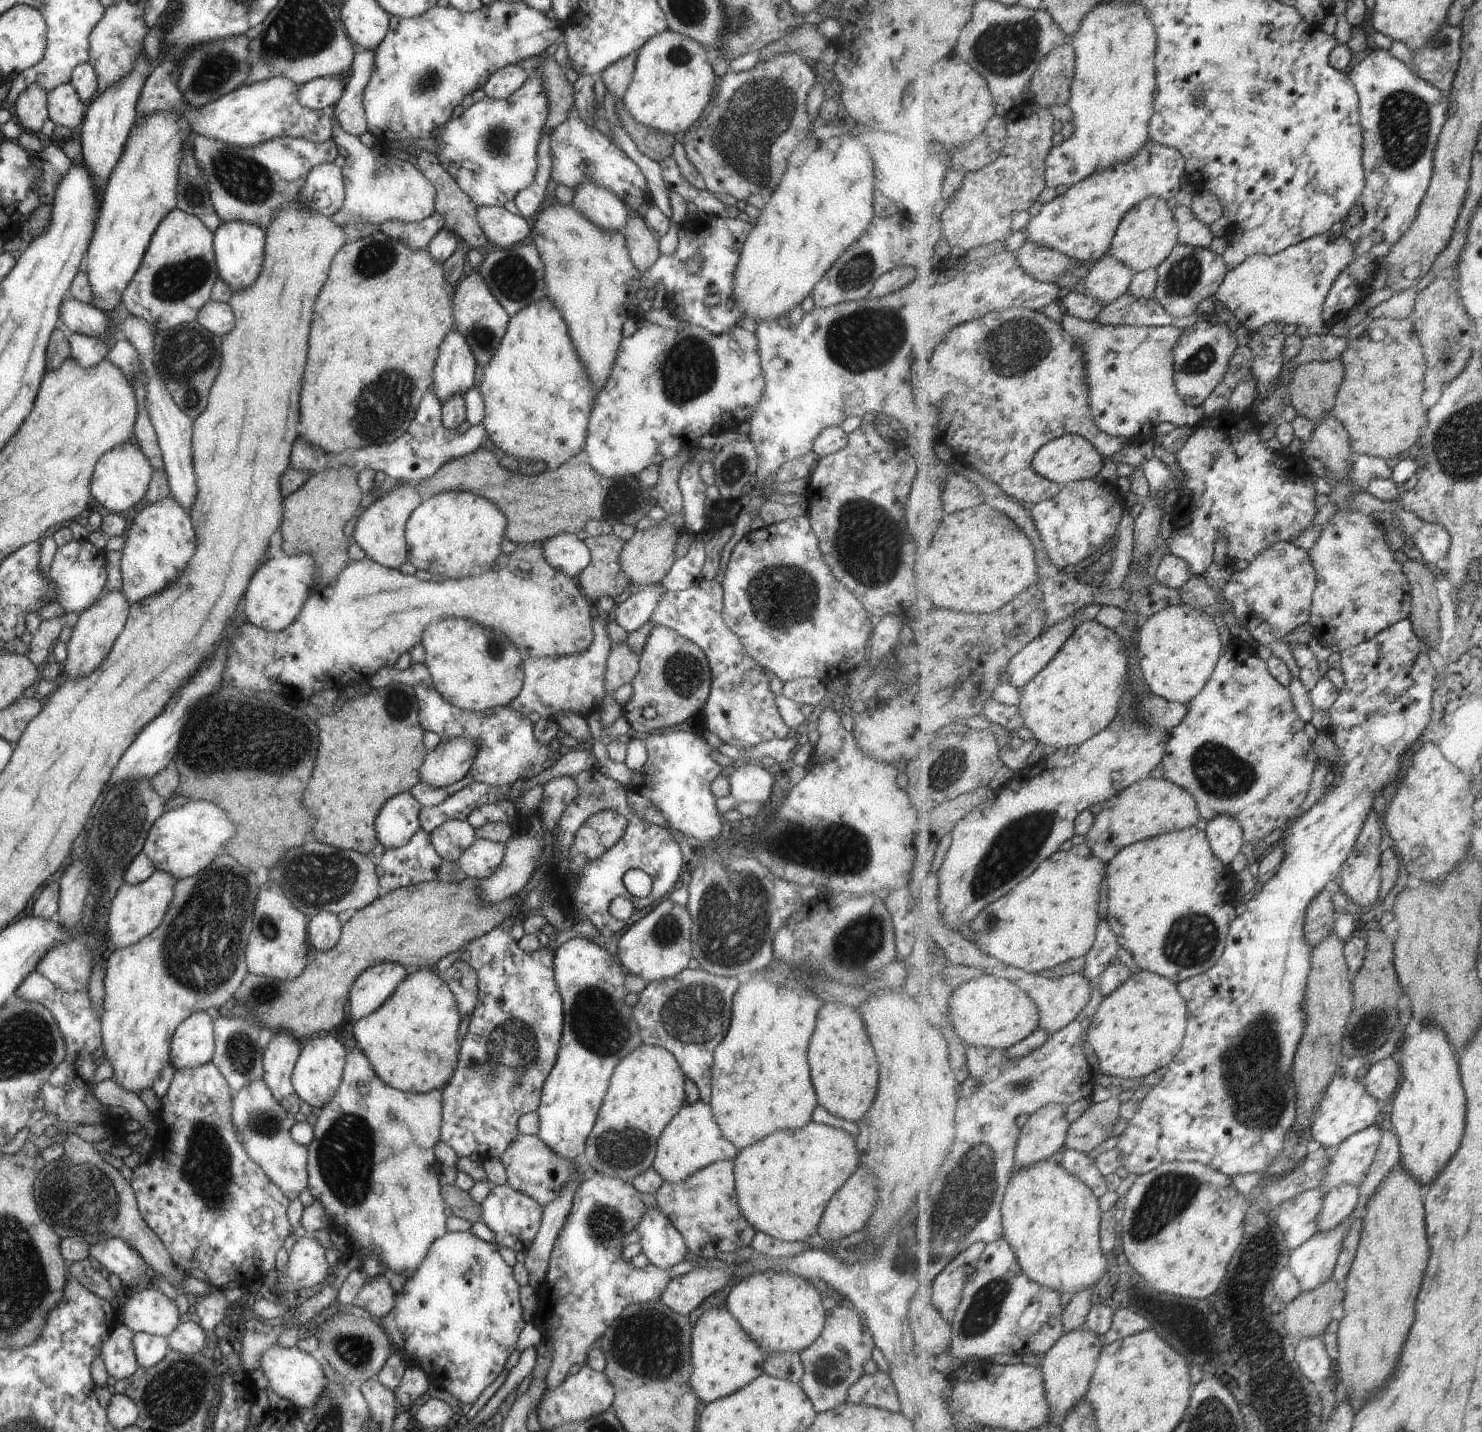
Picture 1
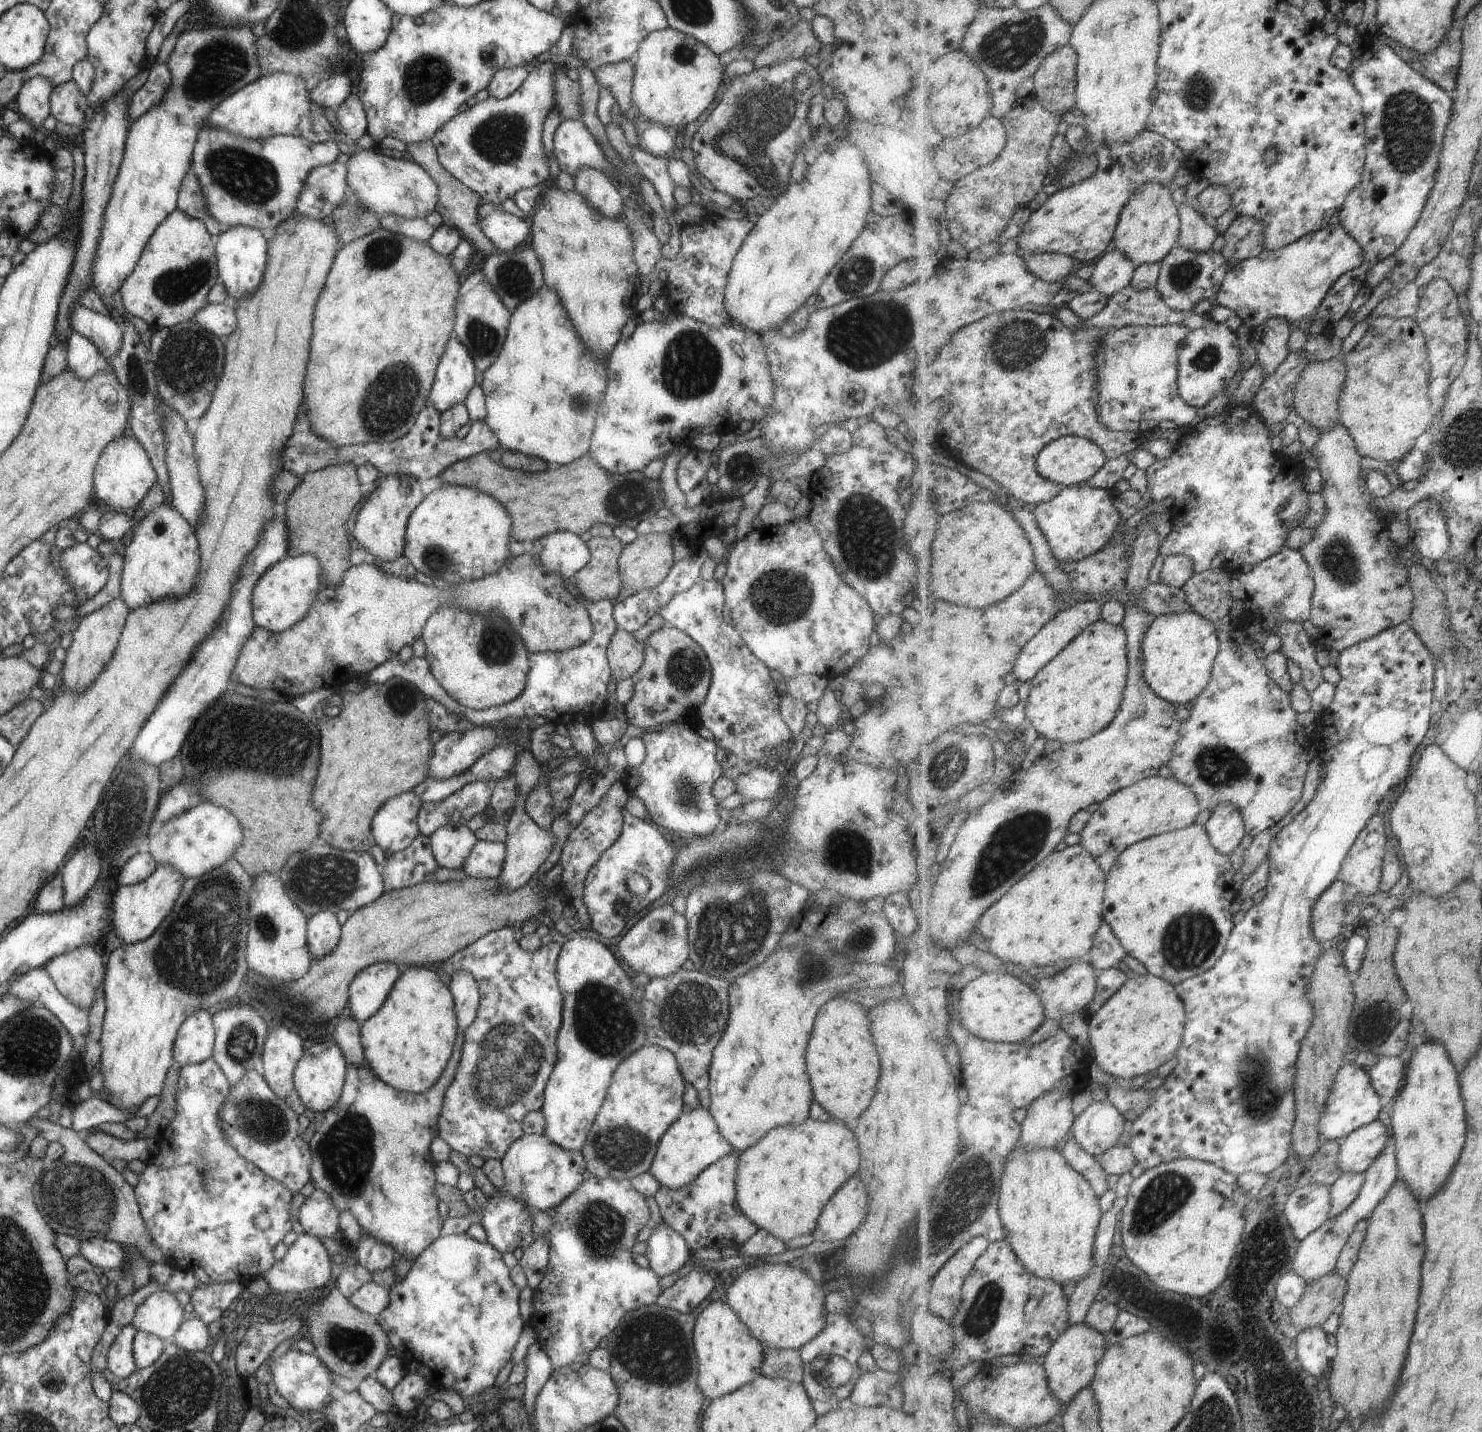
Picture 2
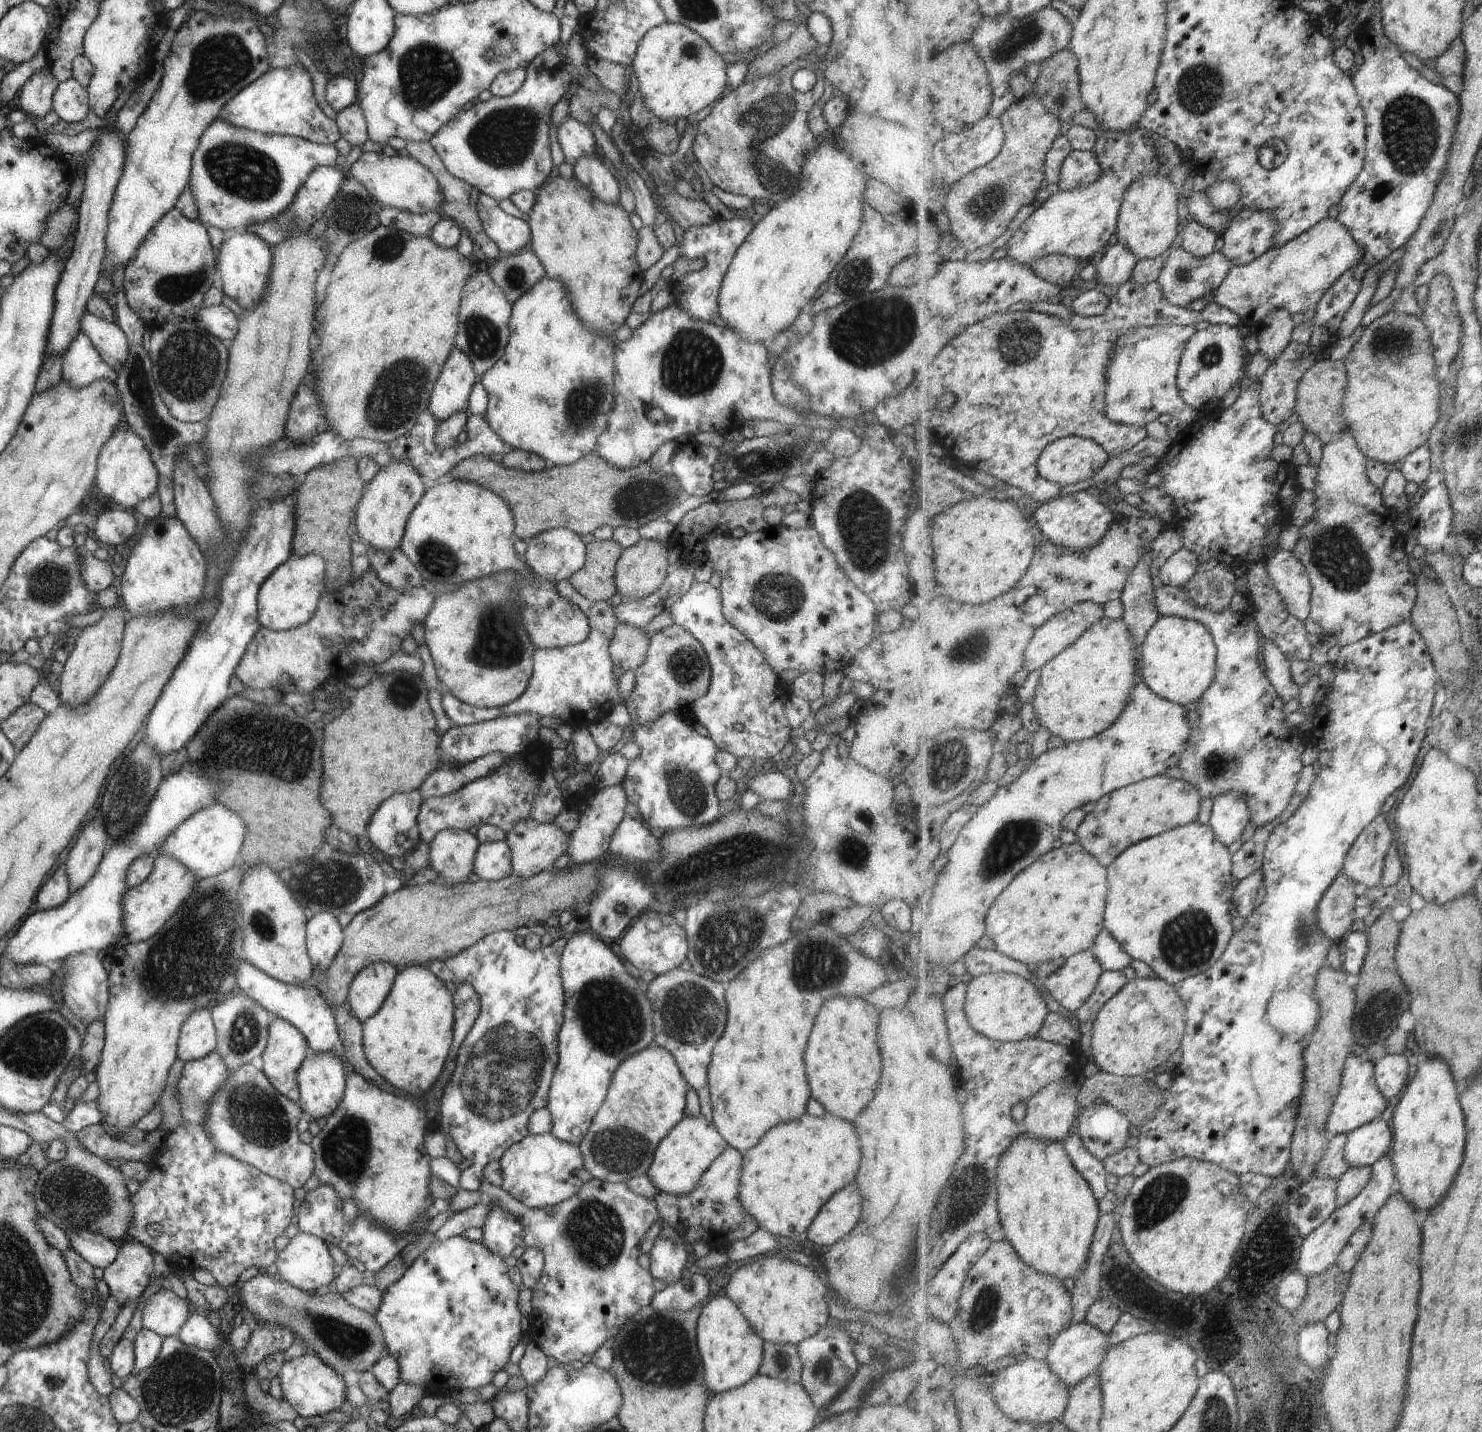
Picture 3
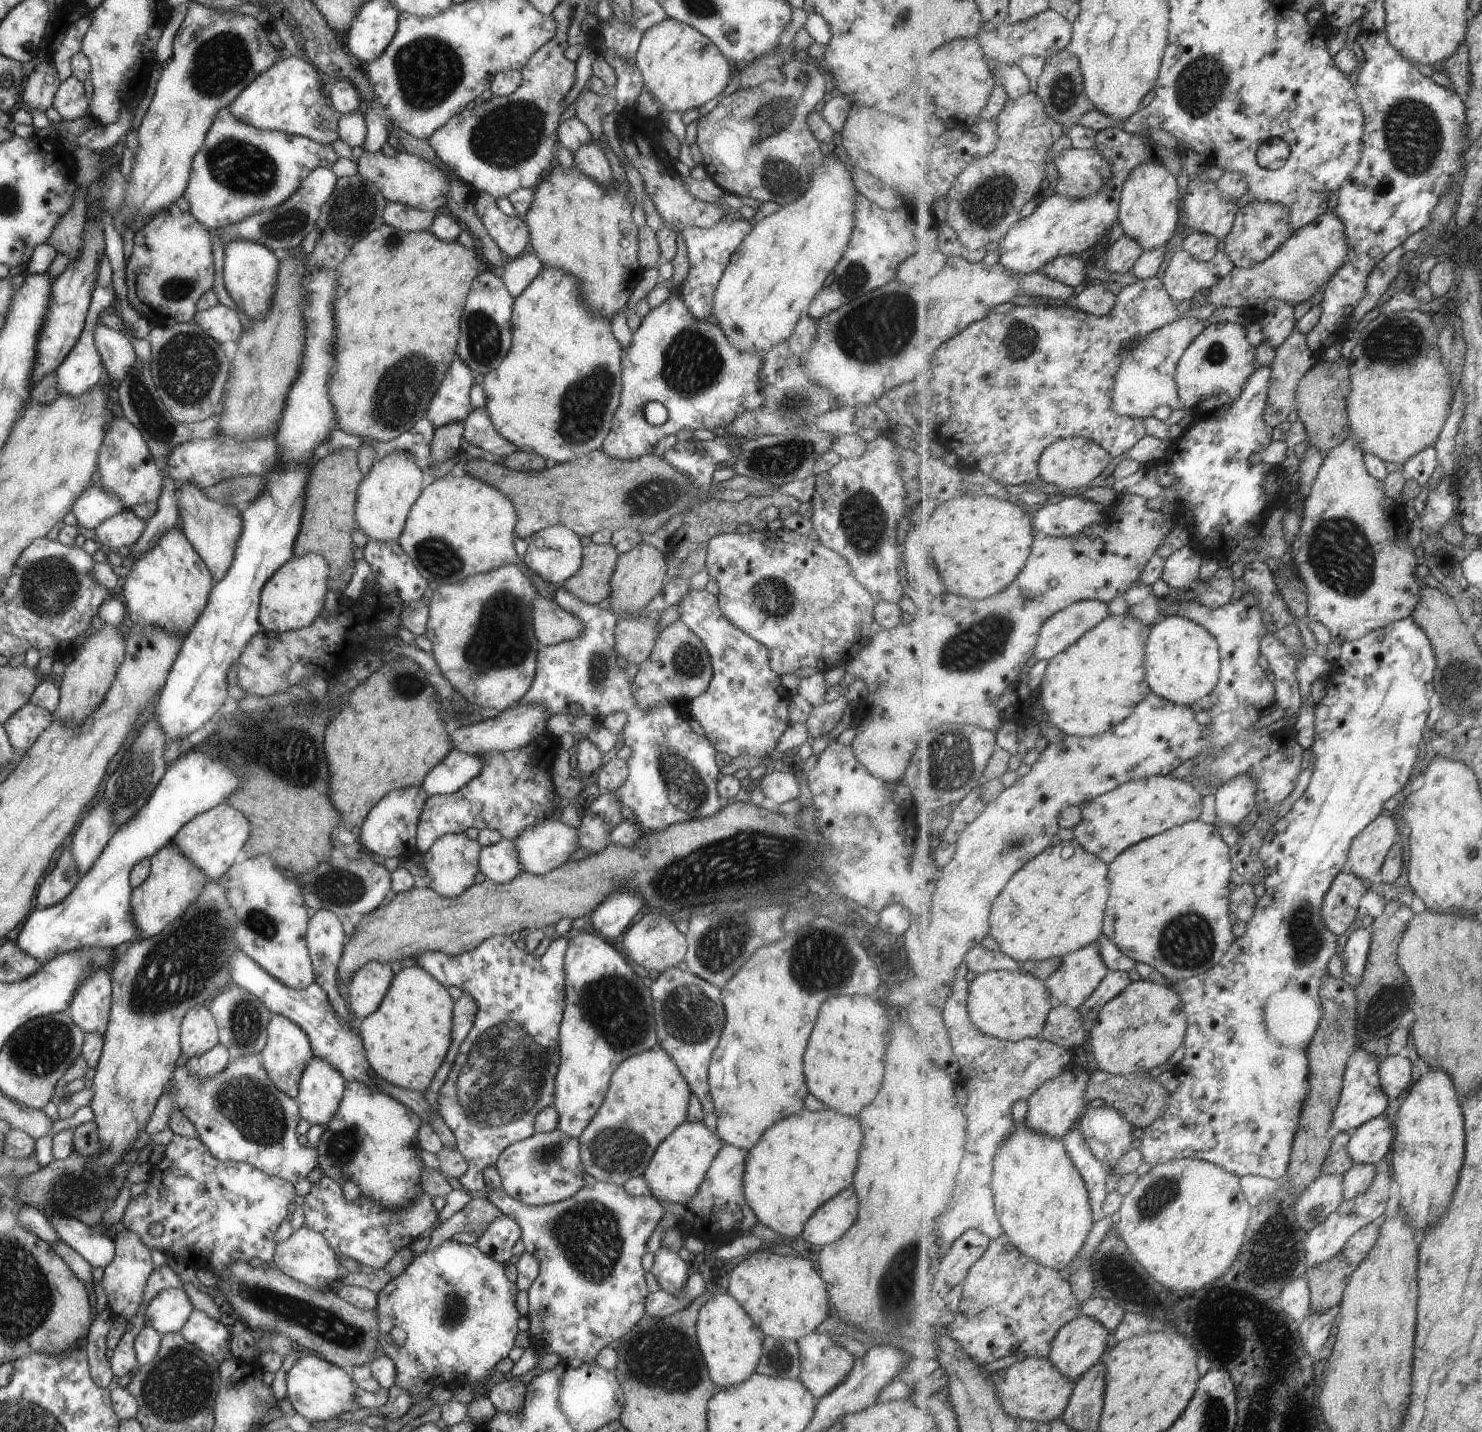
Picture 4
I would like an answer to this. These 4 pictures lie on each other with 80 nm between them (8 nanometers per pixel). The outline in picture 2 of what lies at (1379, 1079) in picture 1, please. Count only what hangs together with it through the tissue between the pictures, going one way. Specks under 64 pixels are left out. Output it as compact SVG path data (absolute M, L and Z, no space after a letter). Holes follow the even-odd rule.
M1383 1057L1373 1065L1369 1074L1373 1088L1386 1101L1388 1098L1395 1098L1401 1090L1403 1080L1406 1080L1405 1067L1407 1065L1399 1057Z

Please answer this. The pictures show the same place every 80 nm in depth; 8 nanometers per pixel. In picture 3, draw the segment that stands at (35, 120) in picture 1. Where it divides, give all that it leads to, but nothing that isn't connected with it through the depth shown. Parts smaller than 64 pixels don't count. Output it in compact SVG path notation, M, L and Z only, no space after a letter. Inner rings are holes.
M48 66L41 67L20 86L17 104L34 121L43 118L51 109L52 96L58 82L53 78Z

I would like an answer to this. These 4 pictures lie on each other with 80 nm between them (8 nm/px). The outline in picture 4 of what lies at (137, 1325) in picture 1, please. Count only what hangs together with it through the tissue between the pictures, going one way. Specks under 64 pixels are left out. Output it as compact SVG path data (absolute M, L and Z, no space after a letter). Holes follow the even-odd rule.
M161 1289L144 1308L144 1326L154 1328L162 1335L177 1332L192 1310L182 1289Z

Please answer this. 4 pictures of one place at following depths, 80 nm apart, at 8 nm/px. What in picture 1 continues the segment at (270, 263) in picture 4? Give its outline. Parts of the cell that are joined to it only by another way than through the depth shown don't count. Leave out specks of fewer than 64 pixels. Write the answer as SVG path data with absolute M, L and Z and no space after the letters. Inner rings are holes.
M222 221L212 232L212 247L218 278L233 291L247 288L259 274L264 257L265 233L257 225L241 221Z

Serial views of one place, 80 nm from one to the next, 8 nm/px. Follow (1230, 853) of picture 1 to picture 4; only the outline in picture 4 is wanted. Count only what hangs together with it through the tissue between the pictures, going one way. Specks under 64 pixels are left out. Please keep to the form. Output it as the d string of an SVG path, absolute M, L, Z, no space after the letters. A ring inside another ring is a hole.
M1239 775L1219 788L1215 794L1217 821L1231 824L1237 830L1247 814L1257 808L1258 786L1251 775Z

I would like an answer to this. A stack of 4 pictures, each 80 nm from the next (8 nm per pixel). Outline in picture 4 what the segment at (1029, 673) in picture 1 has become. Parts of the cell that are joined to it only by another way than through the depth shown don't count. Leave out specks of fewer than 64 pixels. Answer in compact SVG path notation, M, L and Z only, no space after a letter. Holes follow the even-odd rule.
M1100 600L1081 601L1059 611L1040 630L1035 661L1050 661L1110 615L1110 606Z

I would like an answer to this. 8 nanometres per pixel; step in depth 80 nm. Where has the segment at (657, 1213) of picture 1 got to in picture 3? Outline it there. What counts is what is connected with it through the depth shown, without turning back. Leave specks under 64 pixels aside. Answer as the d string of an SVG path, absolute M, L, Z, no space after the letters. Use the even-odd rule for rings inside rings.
M655 1238L654 1245L648 1252L649 1255L649 1274L652 1278L659 1278L667 1285L685 1278L685 1244L675 1244L671 1240Z

